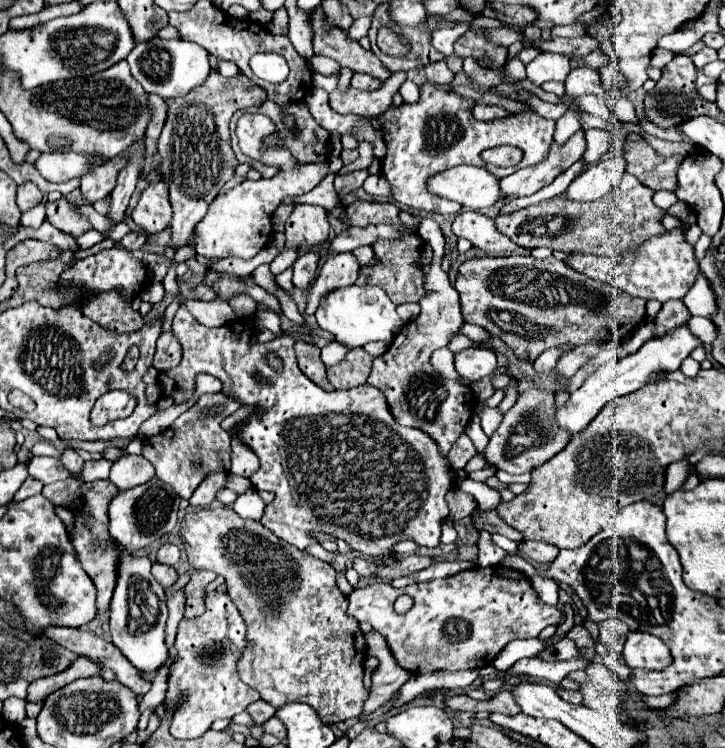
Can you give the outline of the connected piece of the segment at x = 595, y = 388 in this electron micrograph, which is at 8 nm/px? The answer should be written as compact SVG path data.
M680 326L676 328L674 332L662 336L662 338L654 338L654 340L648 340L636 354L630 354L626 358L620 358L620 360L614 360L606 366L600 366L592 376L588 376L588 380L570 394L570 400L558 408L556 412L556 420L560 426L564 426L568 432L572 434L578 434L580 430L584 430L594 418L596 414L602 410L602 406L606 406L608 402L620 398L620 396L626 396L626 394L632 394L636 392L638 388L642 388L650 376L658 374L658 372L672 372L672 370L678 370L680 368L680 362L690 356L690 352L700 346L700 340L688 330L688 326Z

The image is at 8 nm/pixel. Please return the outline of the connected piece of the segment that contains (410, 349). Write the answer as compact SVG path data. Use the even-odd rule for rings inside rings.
M420 216L420 238L434 250L430 272L426 274L426 282L424 282L426 294L424 294L424 300L420 300L422 312L416 320L408 322L402 328L402 332L390 344L390 350L384 356L374 360L372 372L368 376L368 384L376 386L386 396L390 412L398 424L428 432L428 436L436 438L440 454L448 456L452 444L464 432L468 420L472 418L476 398L468 384L442 378L430 364L432 352L442 346L448 346L450 340L456 334L460 334L464 318L460 314L458 292L452 288L452 284L448 282L448 274L440 266L444 258L444 236L440 232L440 226L432 218ZM412 382L414 382L414 412L410 404Z

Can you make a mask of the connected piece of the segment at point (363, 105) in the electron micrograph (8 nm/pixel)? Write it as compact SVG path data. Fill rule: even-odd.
M406 72L392 74L380 90L356 90L348 88L346 92L338 90L338 94L330 94L330 106L342 114L360 114L360 116L374 116L382 110L388 110L392 104L392 96L400 90L402 82L406 80Z

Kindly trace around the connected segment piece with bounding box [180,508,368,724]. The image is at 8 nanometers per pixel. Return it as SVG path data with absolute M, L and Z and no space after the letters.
M202 508L202 510L186 512L186 516L182 518L182 524L180 524L180 538L184 542L184 550L188 554L188 562L190 562L192 568L196 568L196 570L210 570L210 572L216 572L218 576L226 578L228 594L230 594L232 602L238 606L238 610L240 610L240 614L242 614L242 618L246 622L246 640L248 640L248 644L246 644L240 660L238 660L238 674L250 688L258 690L262 700L270 702L276 708L280 708L282 704L288 704L288 702L304 702L304 704L308 704L308 706L312 706L316 710L316 714L320 716L320 720L324 724L342 722L342 720L356 718L356 716L362 714L364 700L368 698L368 690L364 686L364 668L362 668L364 654L366 654L366 640L364 640L364 634L362 634L358 622L352 620L346 614L348 600L338 590L338 586L336 586L336 570L328 562L322 562L322 560L306 554L304 550L298 550L292 544L280 540L268 528L264 528L258 520L244 520L244 518L240 518L232 508Z

